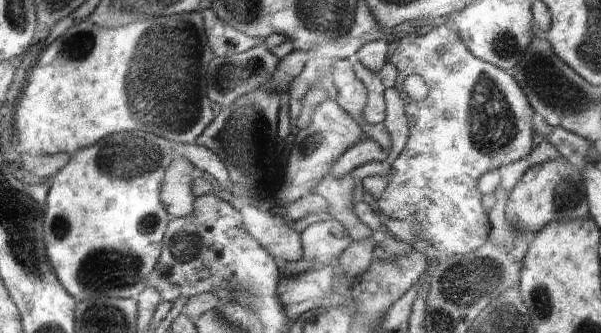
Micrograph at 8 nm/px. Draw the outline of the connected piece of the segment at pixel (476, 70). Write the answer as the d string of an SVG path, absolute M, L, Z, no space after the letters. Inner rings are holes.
M443 21L425 35L410 34L393 43L388 61L398 71L394 88L405 102L410 134L406 148L391 165L385 191L376 201L379 213L386 218L410 220L419 225L420 239L431 243L441 255L469 255L486 244L490 237L487 233L490 217L481 205L483 195L478 190L479 178L531 153L533 106L510 71L475 57L454 29L443 27ZM411 74L420 75L428 85L427 97L422 101L413 102L404 92L403 81Z

